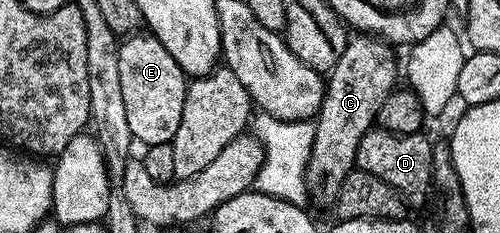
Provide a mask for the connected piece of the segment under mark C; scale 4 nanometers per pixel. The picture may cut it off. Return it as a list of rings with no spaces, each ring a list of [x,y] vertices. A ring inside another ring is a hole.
[[[376,35],[353,36],[348,38],[343,55],[339,55],[339,63],[327,74],[325,98],[315,118],[315,139],[305,168],[305,186],[312,204],[336,206],[339,187],[357,164],[363,135],[374,128],[383,99],[398,84],[399,61],[397,65],[394,46]]]

